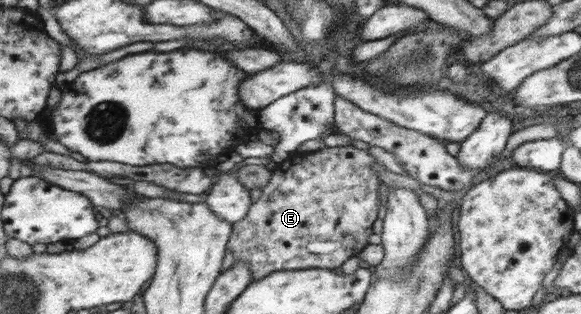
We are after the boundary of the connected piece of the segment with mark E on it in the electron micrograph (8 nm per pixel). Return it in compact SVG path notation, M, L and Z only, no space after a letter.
M352 146L323 148L306 154L293 154L276 163L261 195L245 219L232 224L227 248L234 262L244 262L251 269L252 282L281 270L324 268L337 270L353 254L363 250L371 234L371 224L377 218L377 177L371 174L373 158L366 150Z

